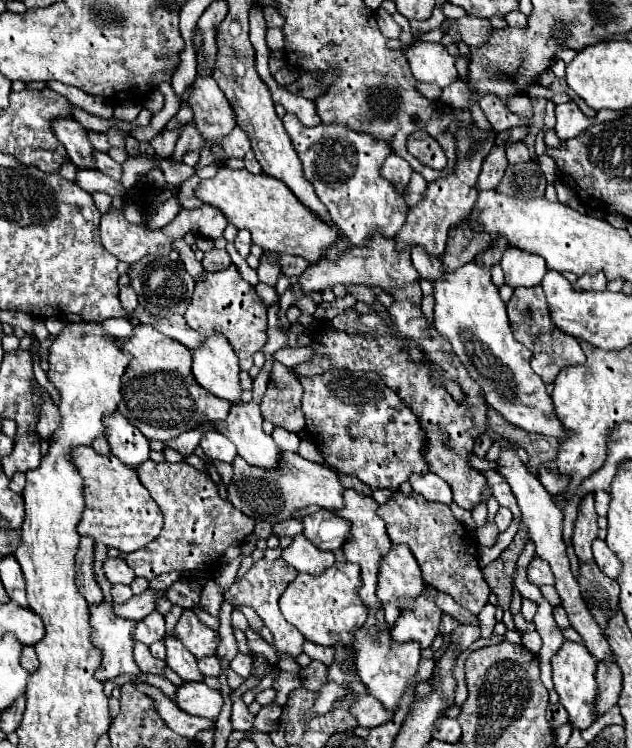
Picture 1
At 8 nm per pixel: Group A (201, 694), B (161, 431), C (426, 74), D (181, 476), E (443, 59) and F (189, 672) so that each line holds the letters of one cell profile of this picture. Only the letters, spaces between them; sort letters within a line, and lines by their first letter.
A
B
C E
D
F

